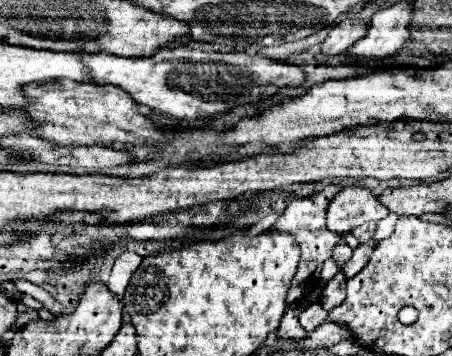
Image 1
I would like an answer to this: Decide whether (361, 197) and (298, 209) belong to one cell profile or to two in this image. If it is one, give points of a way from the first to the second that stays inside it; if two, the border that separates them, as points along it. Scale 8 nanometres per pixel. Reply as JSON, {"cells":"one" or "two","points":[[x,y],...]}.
{"cells":"two","points":[[343,187],[343,190],[340,190],[332,198],[330,204],[328,204],[326,226],[337,235],[344,235]]}

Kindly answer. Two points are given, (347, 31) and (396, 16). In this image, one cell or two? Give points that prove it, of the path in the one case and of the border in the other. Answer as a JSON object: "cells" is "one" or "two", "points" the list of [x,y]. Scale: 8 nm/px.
{"cells":"two","points":[[349,52],[354,47],[354,44],[356,44],[356,42],[359,42],[362,38],[366,37],[368,25]]}

